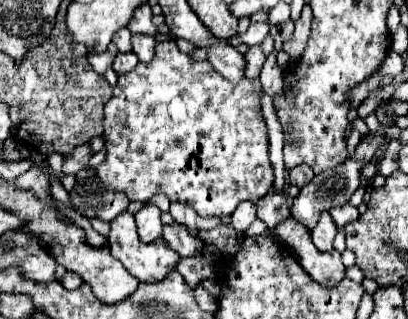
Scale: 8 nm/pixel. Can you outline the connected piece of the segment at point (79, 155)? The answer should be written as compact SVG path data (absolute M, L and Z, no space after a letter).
M84 144L84 146L78 146L78 148L74 148L68 156L64 156L62 172L74 176L78 170L88 168L88 160L90 160L90 148L88 148L86 144Z

